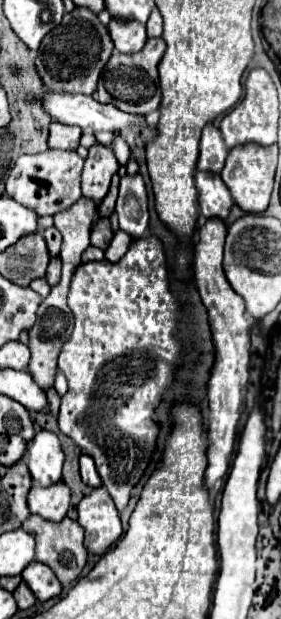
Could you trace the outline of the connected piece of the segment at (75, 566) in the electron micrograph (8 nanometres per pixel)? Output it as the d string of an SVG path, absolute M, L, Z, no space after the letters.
M31 514L21 524L21 528L35 538L35 560L47 564L55 572L55 576L59 578L61 584L71 584L79 576L79 572L83 570L83 566L87 562L87 550L83 546L83 528L79 522L75 522L71 518L65 518L61 522L49 522L41 516Z

